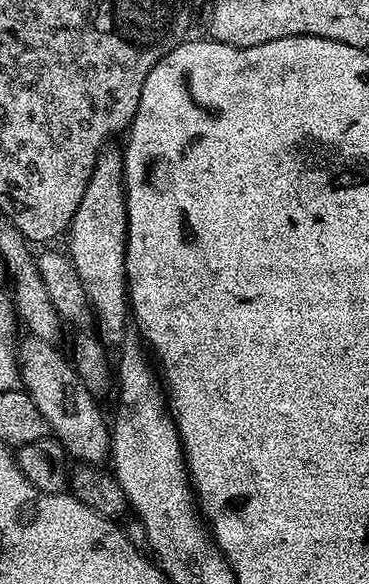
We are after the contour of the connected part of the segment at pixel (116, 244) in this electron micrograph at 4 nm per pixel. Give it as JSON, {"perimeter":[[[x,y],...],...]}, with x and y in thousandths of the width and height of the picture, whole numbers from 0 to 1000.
{"perimeter":[[[304,250],[285,252],[274,259],[271,265],[260,269],[260,283],[255,291],[244,298],[244,305],[233,312],[228,320],[228,330],[222,332],[222,346],[211,346],[211,360],[201,360],[195,368],[195,377],[184,384],[184,396],[179,399],[179,413],[184,411],[184,425],[179,423],[179,437],[187,445],[192,445],[201,462],[217,483],[222,486],[222,497],[233,503],[238,512],[236,526],[244,529],[247,539],[255,543],[255,555],[260,548],[260,563],[255,563],[257,574],[266,577],[274,589],[285,592],[301,592],[301,589],[314,589],[312,592],[328,591],[336,579],[336,541],[341,548],[341,539],[347,534],[344,515],[341,515],[341,481],[336,476],[336,413],[347,399],[347,363],[336,358],[336,269],[322,259],[314,260],[304,255]]]}

